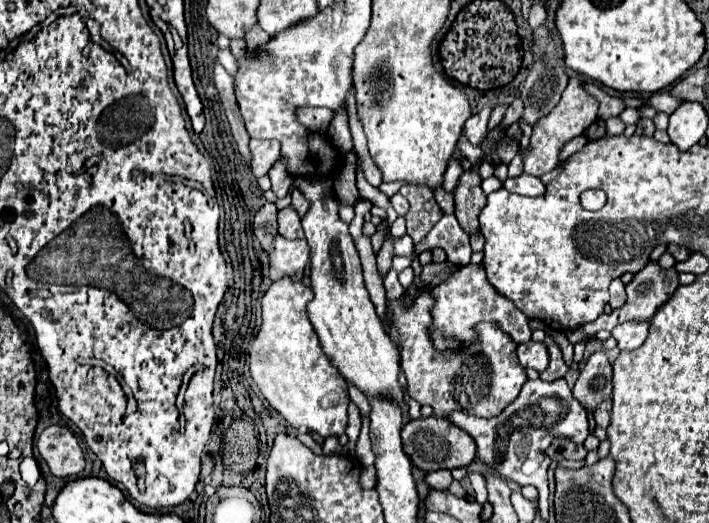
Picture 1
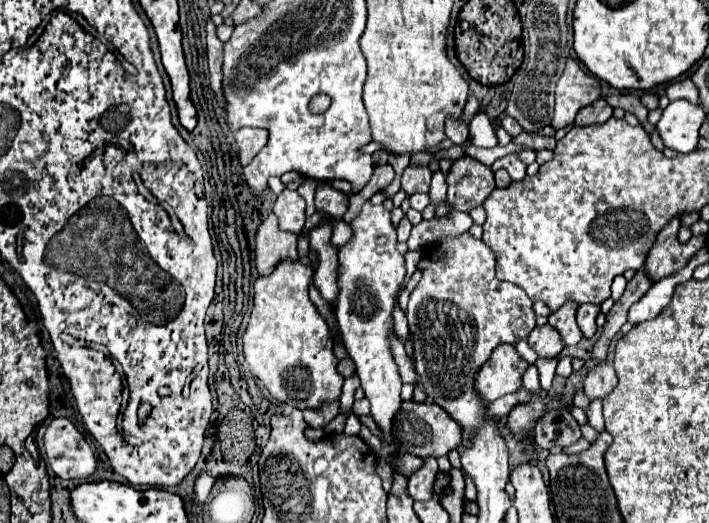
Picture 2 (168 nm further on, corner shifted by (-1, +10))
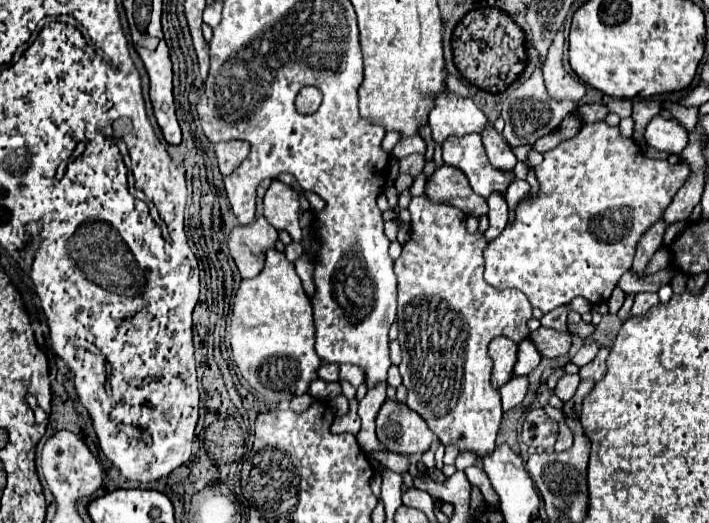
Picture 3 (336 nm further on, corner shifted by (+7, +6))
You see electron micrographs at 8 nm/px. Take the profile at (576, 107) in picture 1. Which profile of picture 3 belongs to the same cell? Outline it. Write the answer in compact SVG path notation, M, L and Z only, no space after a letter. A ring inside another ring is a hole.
M564 28L556 32L542 68L546 90L556 100L568 98L572 102L580 102L582 96L586 94L586 86L580 80L568 76L566 70L562 68L562 50L564 50Z

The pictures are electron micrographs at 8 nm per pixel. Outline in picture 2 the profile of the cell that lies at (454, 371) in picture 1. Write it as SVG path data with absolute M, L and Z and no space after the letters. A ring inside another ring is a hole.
M500 344L476 372L474 388L486 402L494 402L520 390L520 378L526 368L528 362L518 356L512 344Z

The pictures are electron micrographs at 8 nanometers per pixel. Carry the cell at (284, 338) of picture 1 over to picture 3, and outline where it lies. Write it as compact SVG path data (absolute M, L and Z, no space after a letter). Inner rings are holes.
M270 248L262 272L256 278L242 280L234 296L230 348L236 368L264 400L278 404L280 400L302 396L306 394L308 384L318 378L316 370L322 364L312 350L314 332L312 304L294 264L286 260L282 252Z

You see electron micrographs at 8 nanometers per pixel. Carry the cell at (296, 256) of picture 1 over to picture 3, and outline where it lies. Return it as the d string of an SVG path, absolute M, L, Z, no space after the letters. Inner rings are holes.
M264 216L248 226L236 226L230 232L226 246L242 278L254 278L260 274L264 266L264 250L274 248L276 240L278 232Z

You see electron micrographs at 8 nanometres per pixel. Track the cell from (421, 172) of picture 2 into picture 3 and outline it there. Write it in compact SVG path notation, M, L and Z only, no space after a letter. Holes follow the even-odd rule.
M410 154L408 158L402 158L400 160L400 172L408 172L412 176L416 176L426 164L426 158L424 154Z

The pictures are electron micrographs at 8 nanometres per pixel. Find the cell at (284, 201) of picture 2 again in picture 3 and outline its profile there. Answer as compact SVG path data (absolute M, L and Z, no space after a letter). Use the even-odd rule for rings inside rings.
M272 180L264 196L264 218L276 230L286 230L294 242L302 242L308 250L308 242L302 240L302 230L298 226L300 194L302 194L300 188L288 186L280 180Z

